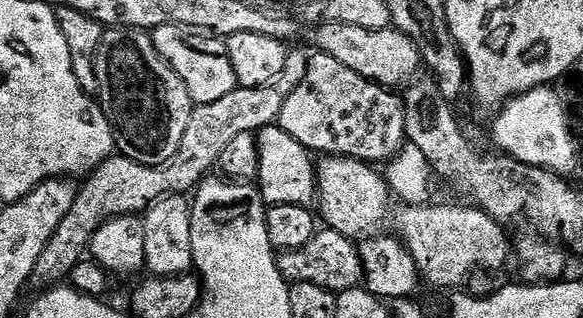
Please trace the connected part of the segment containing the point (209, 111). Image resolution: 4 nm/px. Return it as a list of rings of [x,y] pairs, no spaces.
[[[290,50],[283,69],[271,77],[271,81],[258,87],[237,86],[234,91],[227,93],[227,97],[219,97],[219,101],[194,106],[191,121],[187,121],[187,133],[183,133],[183,145],[179,145],[179,153],[175,153],[173,159],[161,167],[148,167],[120,153],[104,159],[98,167],[88,172],[84,180],[86,183],[80,184],[75,205],[71,205],[71,213],[67,213],[59,229],[51,233],[51,241],[47,241],[43,257],[39,257],[39,265],[35,265],[33,270],[32,282],[38,283],[38,288],[45,289],[68,280],[71,269],[75,269],[80,259],[86,258],[91,237],[107,221],[124,215],[144,216],[161,199],[192,192],[212,172],[209,170],[217,167],[217,159],[223,153],[223,148],[239,133],[256,133],[264,127],[274,126],[280,120],[287,97],[295,93],[307,73],[309,60],[308,54]]]

